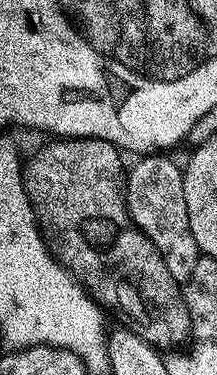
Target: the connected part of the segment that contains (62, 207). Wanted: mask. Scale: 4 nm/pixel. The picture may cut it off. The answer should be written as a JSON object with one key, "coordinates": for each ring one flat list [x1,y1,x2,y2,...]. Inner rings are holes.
{"coordinates":[[88,136,55,138,50,142,52,144,47,144,44,148,37,149,28,160,26,157,25,163,22,165,22,170,23,185,27,191,31,208,35,211,35,220,39,223,39,232,43,235,43,240,47,243,49,251,51,251,51,257,56,260,74,280,79,281,79,285,82,286,83,291,86,292,100,308,106,310,108,313,116,312,116,314,123,319,120,321,122,321,126,327,130,328,132,332,136,332,142,340,149,342,154,348,173,350,178,346,186,345,191,336,191,315,187,309,187,297,184,289,181,287,180,281,175,280,173,274,169,274,169,266,165,266,165,262,161,258,157,246,153,246,151,239,131,220,131,214,127,208,127,194,125,191,125,164,123,168,122,160,124,157,121,155,120,149,110,144,107,140,89,138]]}

